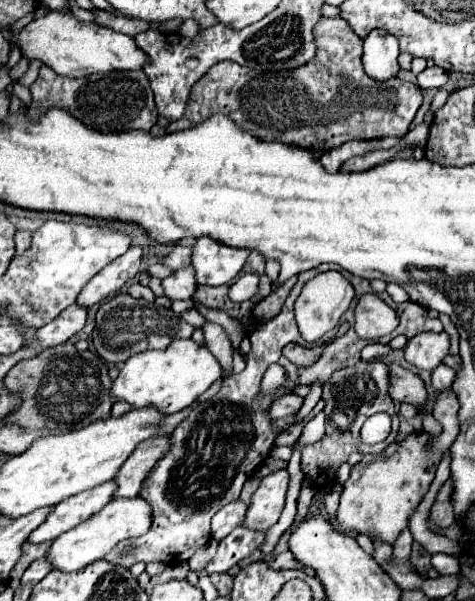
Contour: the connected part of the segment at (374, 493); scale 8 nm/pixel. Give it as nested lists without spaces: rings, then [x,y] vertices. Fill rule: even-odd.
[[[443,391],[437,395],[433,417],[442,425],[443,430],[433,443],[427,433],[413,433],[399,443],[399,451],[393,457],[381,455],[363,455],[363,461],[353,467],[351,477],[345,483],[341,493],[341,503],[337,509],[339,529],[353,529],[371,539],[393,545],[397,535],[407,527],[409,517],[421,503],[423,495],[429,491],[429,485],[435,477],[435,469],[441,461],[443,451],[451,447],[459,435],[459,401],[453,391]],[[431,443],[431,447],[427,447]]]

